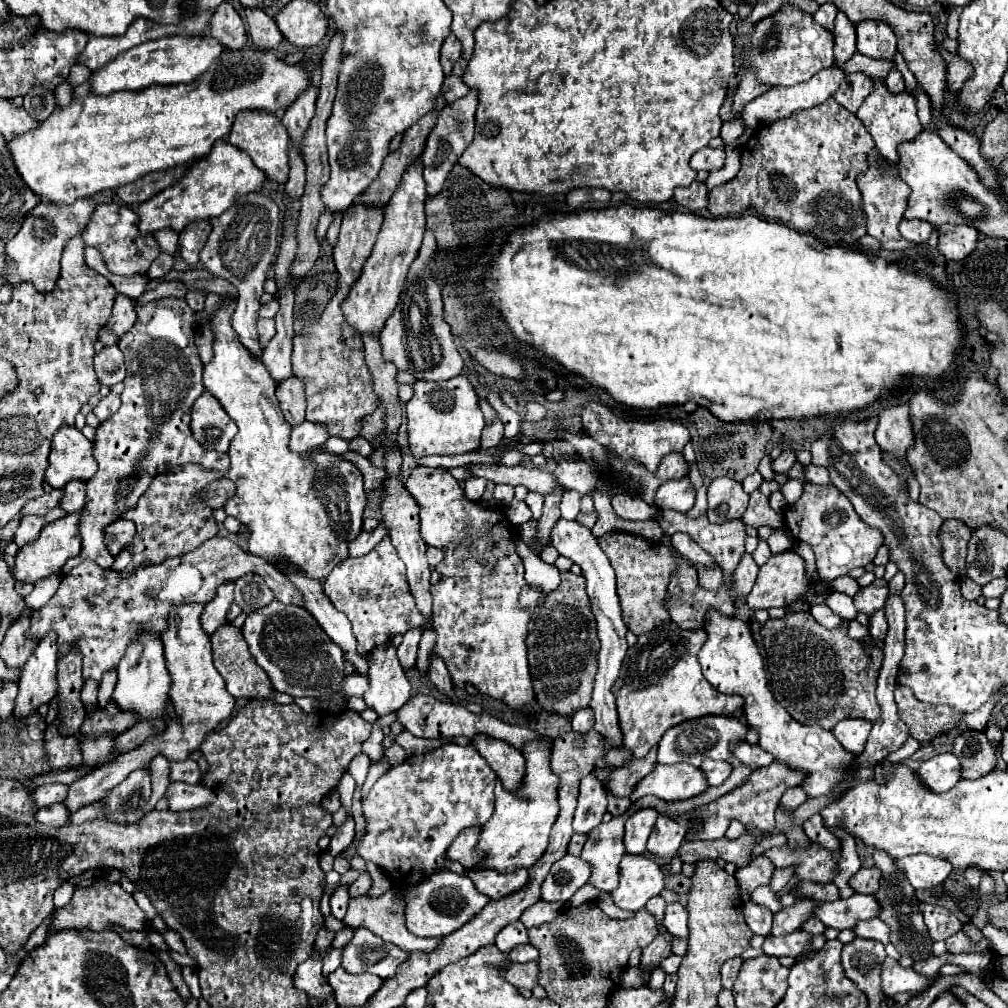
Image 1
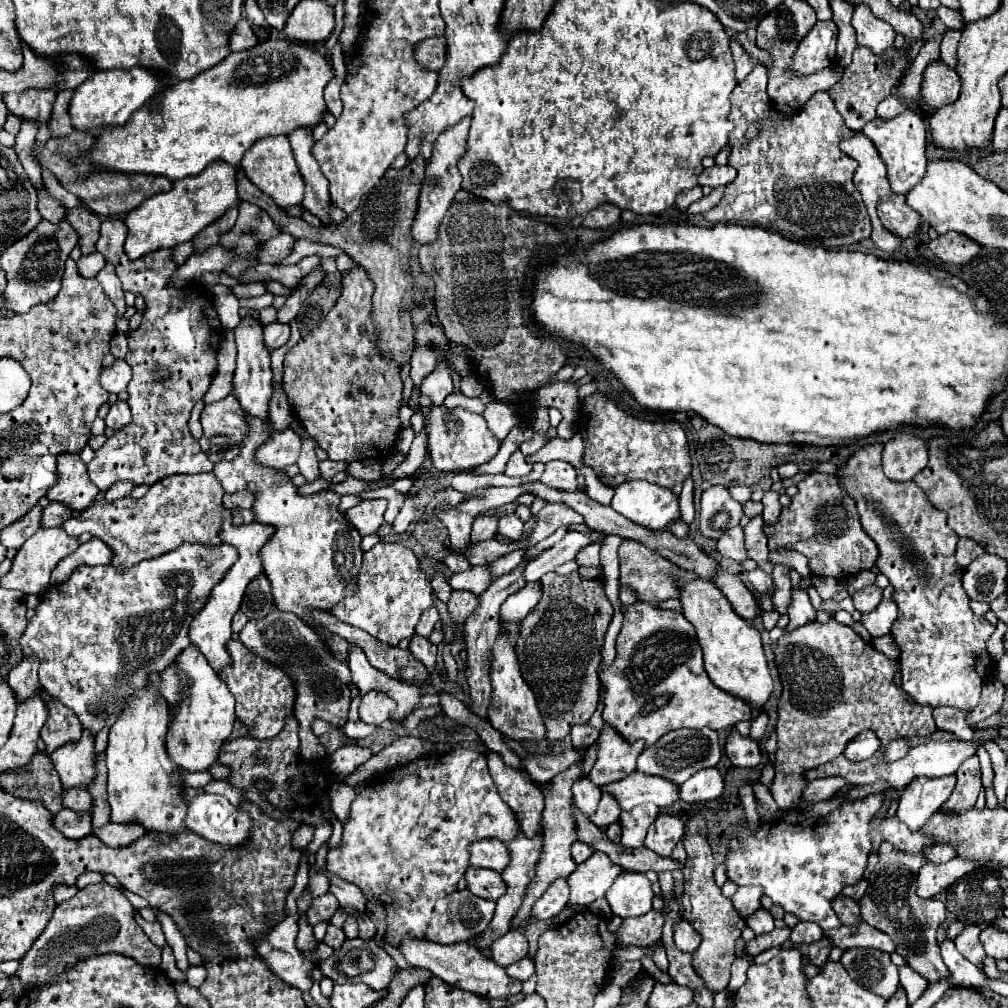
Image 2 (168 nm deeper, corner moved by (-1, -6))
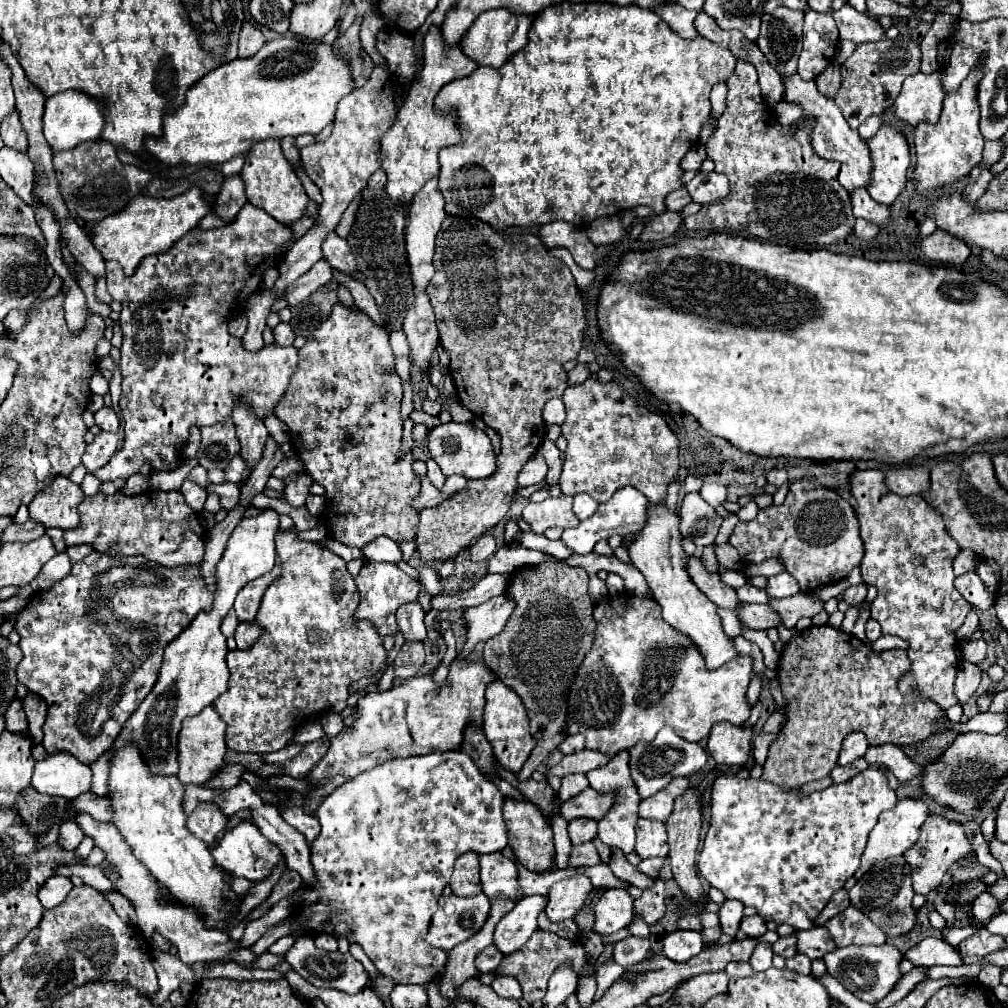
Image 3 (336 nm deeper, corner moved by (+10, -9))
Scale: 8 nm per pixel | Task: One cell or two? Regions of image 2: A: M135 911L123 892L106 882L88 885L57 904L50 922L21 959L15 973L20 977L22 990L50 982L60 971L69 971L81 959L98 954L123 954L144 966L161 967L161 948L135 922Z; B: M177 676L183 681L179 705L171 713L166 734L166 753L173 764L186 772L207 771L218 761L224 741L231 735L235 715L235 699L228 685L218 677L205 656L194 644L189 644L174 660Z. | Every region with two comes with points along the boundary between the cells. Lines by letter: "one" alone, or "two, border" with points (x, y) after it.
A: one
B: one

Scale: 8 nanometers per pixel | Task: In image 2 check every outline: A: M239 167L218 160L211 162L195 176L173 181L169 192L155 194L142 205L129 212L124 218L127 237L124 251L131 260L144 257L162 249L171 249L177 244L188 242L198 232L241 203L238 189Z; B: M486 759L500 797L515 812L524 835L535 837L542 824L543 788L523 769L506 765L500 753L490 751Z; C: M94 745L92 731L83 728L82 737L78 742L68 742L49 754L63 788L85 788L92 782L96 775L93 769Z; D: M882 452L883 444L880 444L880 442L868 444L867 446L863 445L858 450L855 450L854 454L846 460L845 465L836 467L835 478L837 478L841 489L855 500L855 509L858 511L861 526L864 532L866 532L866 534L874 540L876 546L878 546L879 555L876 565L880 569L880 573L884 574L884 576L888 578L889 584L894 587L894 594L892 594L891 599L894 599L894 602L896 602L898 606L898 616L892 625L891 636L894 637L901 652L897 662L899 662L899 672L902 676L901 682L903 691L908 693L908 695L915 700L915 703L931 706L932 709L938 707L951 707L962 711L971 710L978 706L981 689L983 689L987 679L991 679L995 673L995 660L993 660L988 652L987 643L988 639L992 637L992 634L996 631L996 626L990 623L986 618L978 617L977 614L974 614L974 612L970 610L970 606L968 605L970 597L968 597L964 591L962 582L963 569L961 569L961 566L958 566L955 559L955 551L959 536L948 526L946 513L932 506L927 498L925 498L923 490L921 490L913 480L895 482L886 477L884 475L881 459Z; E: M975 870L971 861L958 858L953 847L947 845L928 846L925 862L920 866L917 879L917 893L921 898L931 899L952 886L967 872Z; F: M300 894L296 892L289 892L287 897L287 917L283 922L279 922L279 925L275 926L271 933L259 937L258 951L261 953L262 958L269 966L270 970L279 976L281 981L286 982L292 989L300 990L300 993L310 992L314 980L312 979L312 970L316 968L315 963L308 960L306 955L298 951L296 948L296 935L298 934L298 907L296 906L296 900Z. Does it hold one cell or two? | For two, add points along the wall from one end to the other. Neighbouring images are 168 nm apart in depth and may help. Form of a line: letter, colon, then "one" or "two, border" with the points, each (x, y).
A: one
B: one
C: one
D: one
E: two, border (956, 857), (941, 863), (925, 861)
F: one

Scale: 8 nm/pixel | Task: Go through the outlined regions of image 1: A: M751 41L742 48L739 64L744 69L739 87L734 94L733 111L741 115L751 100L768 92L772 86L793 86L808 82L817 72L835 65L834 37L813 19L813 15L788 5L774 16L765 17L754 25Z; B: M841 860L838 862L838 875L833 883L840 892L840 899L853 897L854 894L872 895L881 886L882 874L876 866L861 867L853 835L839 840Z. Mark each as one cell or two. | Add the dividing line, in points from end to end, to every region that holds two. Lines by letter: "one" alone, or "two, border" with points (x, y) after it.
A: two, border (744, 69), (748, 65), (757, 79), (772, 85)
B: two, border (861, 868), (848, 880), (848, 885), (856, 893)

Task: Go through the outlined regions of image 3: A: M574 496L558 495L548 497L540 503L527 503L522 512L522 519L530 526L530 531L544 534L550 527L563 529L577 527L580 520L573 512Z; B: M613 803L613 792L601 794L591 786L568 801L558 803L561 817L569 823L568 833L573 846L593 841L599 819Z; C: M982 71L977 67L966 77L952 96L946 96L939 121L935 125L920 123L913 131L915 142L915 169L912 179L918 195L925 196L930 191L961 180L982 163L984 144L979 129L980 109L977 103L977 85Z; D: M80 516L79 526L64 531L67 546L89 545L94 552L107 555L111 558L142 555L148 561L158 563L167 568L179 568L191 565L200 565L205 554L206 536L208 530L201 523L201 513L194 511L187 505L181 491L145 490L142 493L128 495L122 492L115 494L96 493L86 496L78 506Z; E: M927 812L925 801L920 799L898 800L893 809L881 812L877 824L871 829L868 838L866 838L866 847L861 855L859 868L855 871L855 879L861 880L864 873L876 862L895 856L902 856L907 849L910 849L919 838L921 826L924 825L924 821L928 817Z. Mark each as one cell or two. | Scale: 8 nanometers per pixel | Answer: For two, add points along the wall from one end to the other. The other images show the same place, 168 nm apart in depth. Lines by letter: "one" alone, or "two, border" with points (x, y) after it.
A: one
B: two, border (568, 821), (573, 818), (583, 817), (597, 822)
C: one
D: one
E: one

